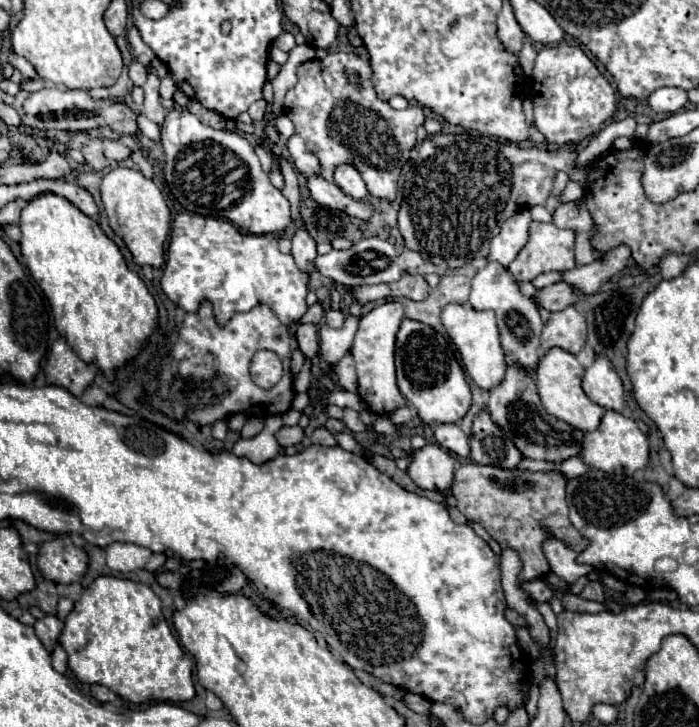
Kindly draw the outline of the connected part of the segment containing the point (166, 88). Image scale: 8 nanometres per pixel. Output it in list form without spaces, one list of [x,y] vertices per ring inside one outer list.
[[[168,72],[168,74],[162,78],[160,96],[162,96],[162,98],[173,98],[174,92],[176,92],[176,86],[174,86],[174,78],[172,78],[172,74]]]

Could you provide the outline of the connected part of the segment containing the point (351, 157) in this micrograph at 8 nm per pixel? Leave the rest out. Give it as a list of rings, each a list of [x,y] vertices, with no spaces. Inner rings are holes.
[[[336,52],[324,60],[308,60],[298,66],[298,82],[288,90],[284,100],[284,114],[294,122],[308,150],[320,160],[322,176],[332,180],[340,164],[352,164],[364,178],[368,192],[374,198],[396,198],[396,182],[402,166],[416,146],[416,130],[424,124],[426,116],[420,104],[406,110],[394,110],[388,102],[380,100],[370,84],[370,62],[362,56]],[[346,70],[360,74],[360,86],[346,80]],[[334,110],[338,112],[334,114]]]

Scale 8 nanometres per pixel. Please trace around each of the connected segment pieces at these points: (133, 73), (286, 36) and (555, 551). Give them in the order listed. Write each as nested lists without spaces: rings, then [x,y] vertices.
[[[132,62],[132,66],[130,66],[130,78],[132,78],[132,82],[136,86],[144,86],[146,74],[148,74],[148,70],[140,62]]]
[[[282,32],[282,34],[274,40],[274,46],[278,46],[278,48],[284,50],[284,52],[290,52],[290,50],[296,46],[296,42],[294,42],[294,36],[292,36],[290,32]]]
[[[548,538],[546,542],[544,542],[544,554],[546,554],[546,558],[548,558],[548,562],[550,562],[550,568],[552,568],[552,572],[562,580],[562,582],[566,582],[568,586],[570,584],[574,584],[580,576],[586,576],[586,574],[590,574],[590,572],[599,572],[599,570],[594,570],[594,568],[590,568],[590,566],[582,566],[582,564],[578,564],[576,562],[576,552],[574,550],[570,550],[564,542],[560,542],[560,540],[554,540],[554,538]]]

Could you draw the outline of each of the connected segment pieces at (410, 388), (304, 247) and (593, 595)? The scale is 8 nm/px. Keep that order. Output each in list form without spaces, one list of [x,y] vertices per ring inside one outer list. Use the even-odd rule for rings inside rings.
[[[404,318],[398,338],[396,338],[396,374],[398,388],[402,396],[418,410],[418,416],[424,422],[460,422],[462,416],[470,408],[472,392],[466,382],[466,374],[458,362],[454,344],[442,336],[442,352],[440,352],[440,334],[418,320]],[[442,360],[442,368],[440,368]],[[442,374],[442,378],[440,378]]]
[[[300,226],[292,236],[292,256],[302,270],[312,272],[312,262],[316,258],[316,242],[304,226]]]
[[[588,582],[586,588],[580,594],[584,600],[594,600],[594,602],[604,602],[604,588],[600,582]]]

